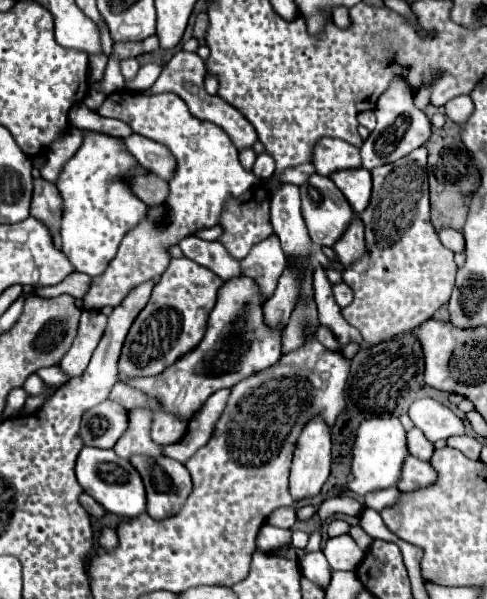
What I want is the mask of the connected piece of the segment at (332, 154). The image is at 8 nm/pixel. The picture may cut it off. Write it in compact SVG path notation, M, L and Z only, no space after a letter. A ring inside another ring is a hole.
M320 139L314 149L314 167L322 175L332 175L334 171L342 169L360 169L362 159L360 159L360 149L340 141L340 139Z

